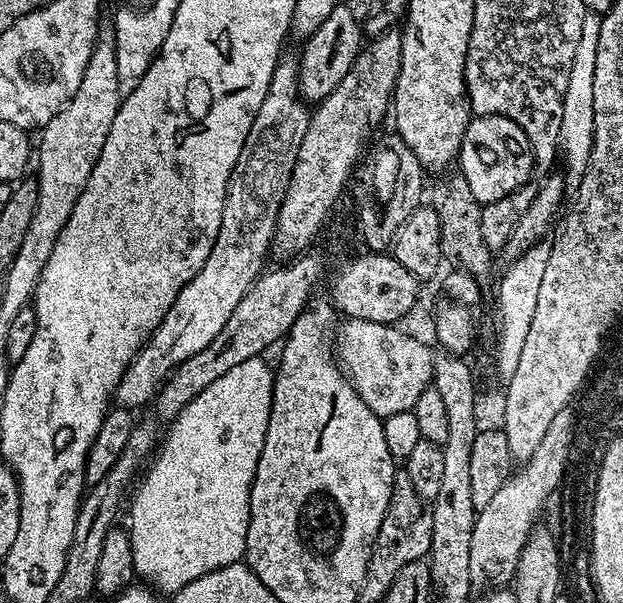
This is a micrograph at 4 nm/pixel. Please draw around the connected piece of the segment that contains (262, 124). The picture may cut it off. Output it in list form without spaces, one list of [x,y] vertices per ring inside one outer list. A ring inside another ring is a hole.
[[[286,59],[278,61],[268,94],[252,122],[252,130],[248,130],[244,150],[240,150],[240,158],[230,175],[224,214],[220,218],[220,230],[212,254],[208,254],[208,262],[204,262],[196,278],[176,294],[176,302],[172,302],[158,329],[150,335],[123,374],[116,393],[121,407],[138,410],[141,404],[149,405],[166,377],[179,364],[192,358],[192,354],[200,354],[200,350],[204,350],[204,346],[224,330],[224,322],[232,318],[232,310],[236,310],[240,298],[244,298],[246,291],[264,271],[262,263],[266,256],[271,255],[270,243],[280,208],[296,166],[300,142],[304,142],[310,121],[310,112],[298,91],[299,61]]]

